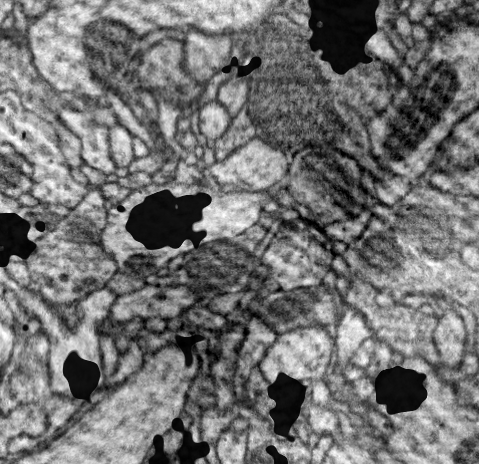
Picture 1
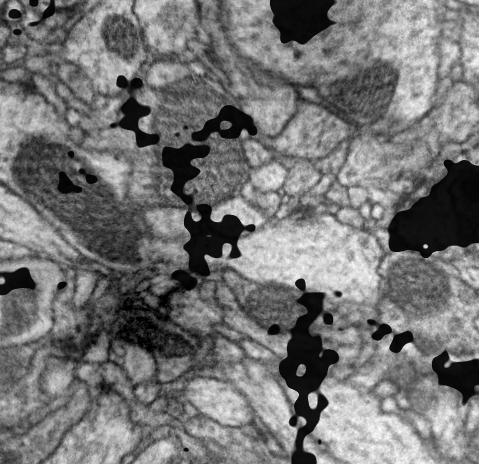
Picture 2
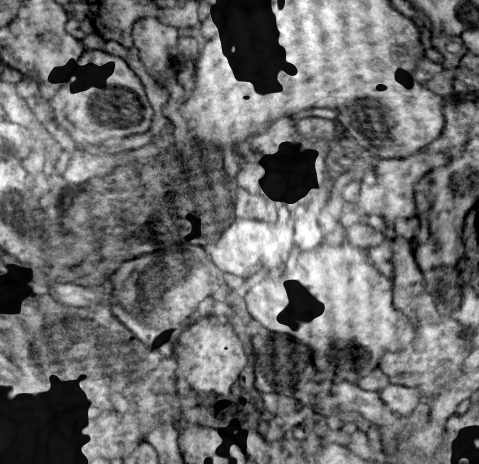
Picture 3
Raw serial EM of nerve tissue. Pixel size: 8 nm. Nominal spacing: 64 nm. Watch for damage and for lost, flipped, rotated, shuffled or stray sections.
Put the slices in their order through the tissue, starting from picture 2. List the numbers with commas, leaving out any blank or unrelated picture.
2, 1, 3

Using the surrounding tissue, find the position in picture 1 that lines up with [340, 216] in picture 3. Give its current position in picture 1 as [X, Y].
[155, 167]

